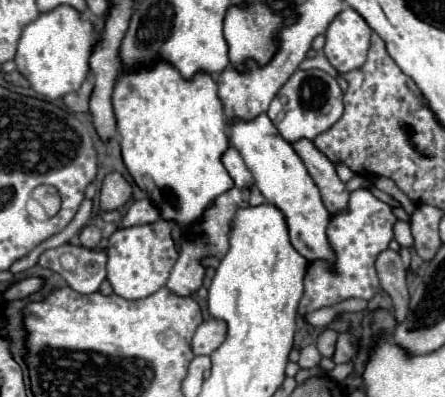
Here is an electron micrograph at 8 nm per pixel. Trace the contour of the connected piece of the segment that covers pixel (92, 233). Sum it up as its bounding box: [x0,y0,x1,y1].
[81,225,101,249]

